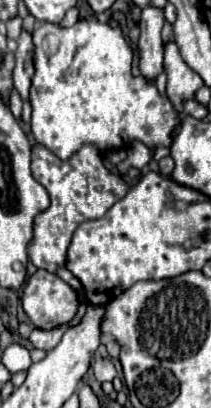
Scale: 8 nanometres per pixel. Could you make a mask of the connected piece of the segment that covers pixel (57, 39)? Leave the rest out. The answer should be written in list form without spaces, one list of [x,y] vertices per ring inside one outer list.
[[[78,20],[72,28],[60,28],[58,24],[38,24],[34,30],[34,66],[36,74],[30,86],[32,104],[32,134],[34,140],[54,152],[58,158],[68,160],[82,144],[96,144],[106,154],[112,148],[126,148],[130,142],[140,140],[148,148],[170,146],[172,130],[180,124],[170,100],[160,96],[154,84],[148,84],[142,76],[132,76],[132,48],[124,40],[120,28],[94,20]]]

